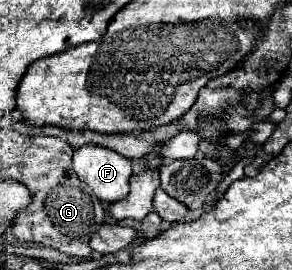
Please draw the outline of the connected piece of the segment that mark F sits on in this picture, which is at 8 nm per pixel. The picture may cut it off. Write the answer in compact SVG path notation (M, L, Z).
M83 145L75 149L73 169L101 201L115 203L129 195L131 161L107 147Z

